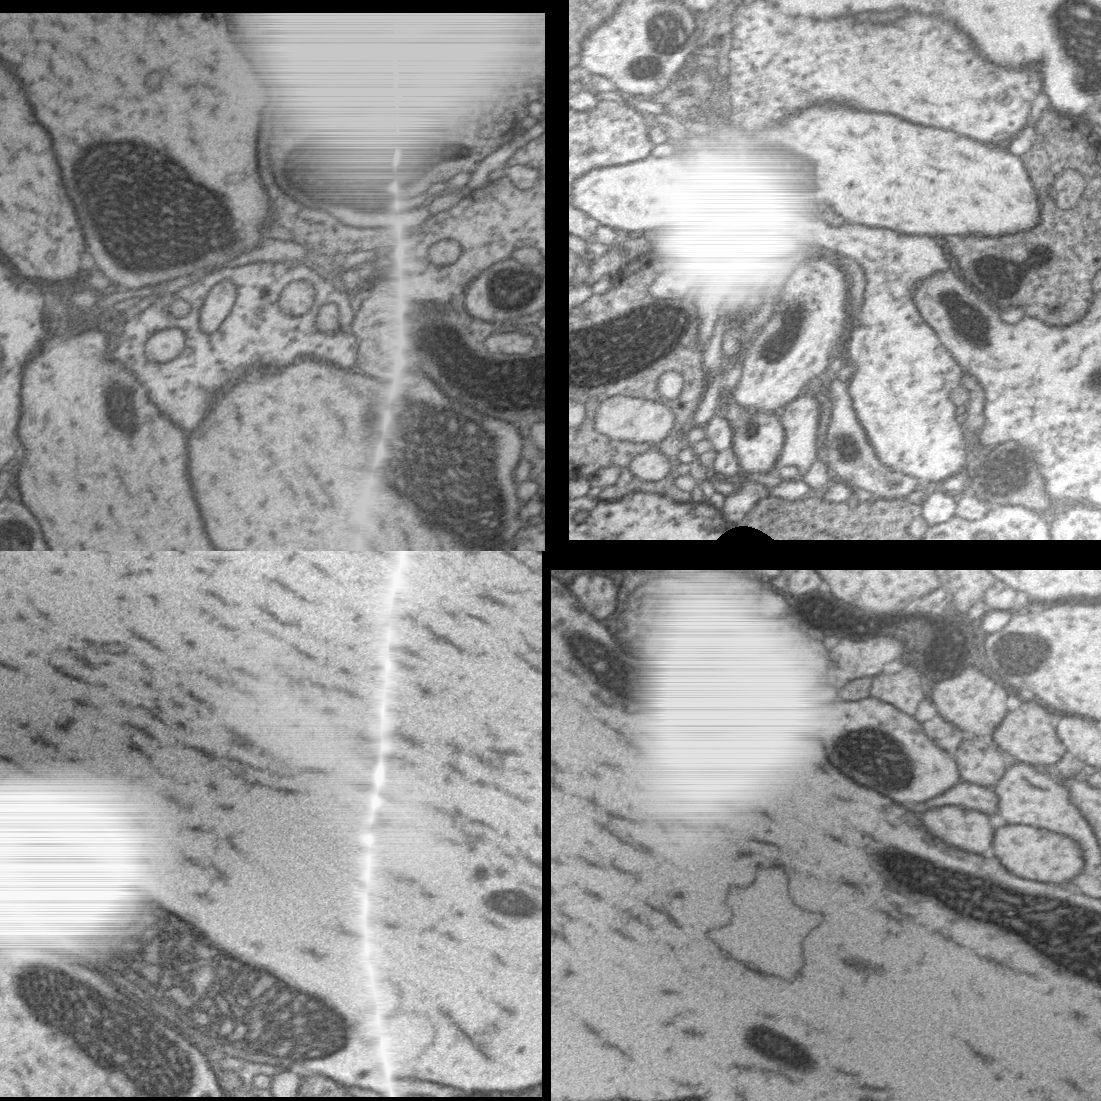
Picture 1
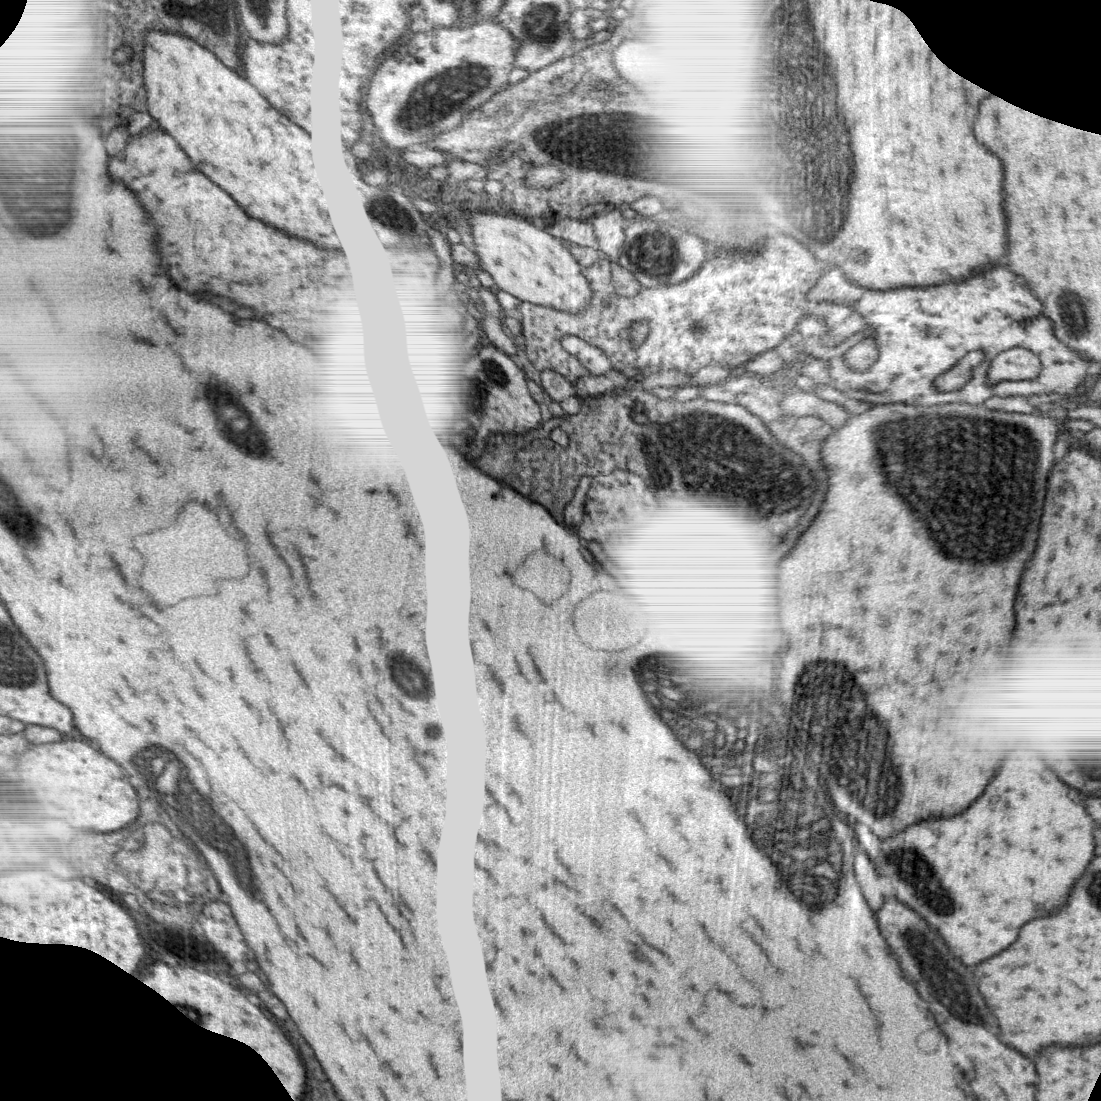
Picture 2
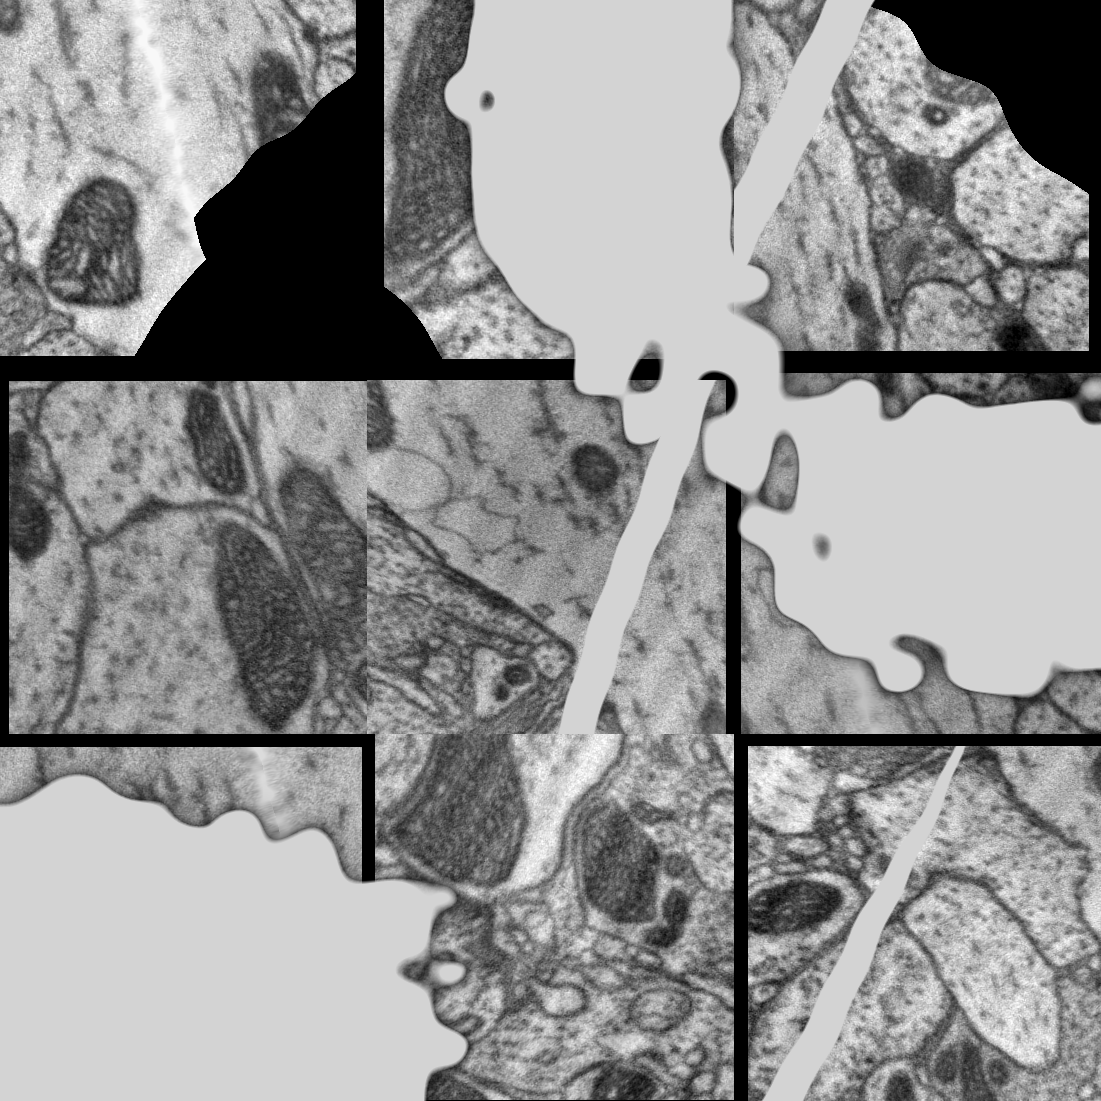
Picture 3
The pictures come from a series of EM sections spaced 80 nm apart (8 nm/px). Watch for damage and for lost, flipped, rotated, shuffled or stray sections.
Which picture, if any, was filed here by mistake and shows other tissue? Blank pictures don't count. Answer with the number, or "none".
none

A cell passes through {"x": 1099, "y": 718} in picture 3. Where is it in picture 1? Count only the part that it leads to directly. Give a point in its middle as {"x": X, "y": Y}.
{"x": 1023, "y": 800}

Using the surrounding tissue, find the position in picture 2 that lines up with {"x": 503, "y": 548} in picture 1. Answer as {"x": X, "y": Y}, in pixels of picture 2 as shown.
{"x": 778, "y": 24}

